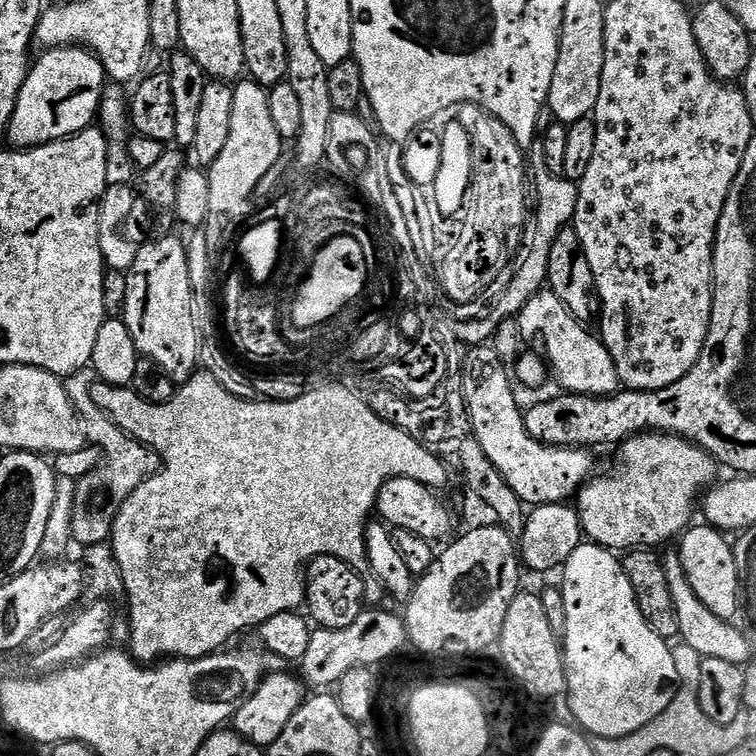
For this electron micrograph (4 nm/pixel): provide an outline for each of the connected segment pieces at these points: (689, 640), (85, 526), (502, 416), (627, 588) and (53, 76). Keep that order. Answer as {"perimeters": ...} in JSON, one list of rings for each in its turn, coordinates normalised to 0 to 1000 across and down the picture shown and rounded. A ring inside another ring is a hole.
{"perimeters":[[[[880,734],[877,742],[881,770],[886,774],[886,796],[892,796],[892,812],[899,835],[898,845],[907,854],[918,854],[918,860],[923,860],[923,865],[931,872],[948,872],[978,881],[988,880],[996,872],[993,868],[997,854],[989,848],[983,829],[975,828],[967,820],[950,817],[950,812],[944,812],[944,807],[938,807],[929,791],[918,786],[918,775],[913,775],[913,765],[907,765],[907,754],[902,754],[898,734]]],[[[110,487],[83,501],[85,515],[101,549],[106,554],[112,583],[134,598],[135,607],[122,623],[99,634],[98,680],[94,681],[94,709],[99,721],[112,725],[140,717],[147,710],[149,692],[159,677],[161,667],[188,640],[206,628],[214,618],[214,610],[201,593],[187,586],[179,578],[169,575],[165,569],[138,545],[123,529],[123,508],[131,497],[120,487]],[[142,651],[140,659],[122,659],[127,653]]],[[[624,458],[618,462],[614,472],[614,525],[619,538],[619,552],[624,560],[627,574],[648,611],[664,627],[680,653],[696,669],[714,667],[745,667],[755,663],[770,644],[786,630],[790,623],[788,614],[783,610],[784,599],[776,593],[730,593],[725,587],[701,579],[693,562],[693,545],[677,520],[679,499],[673,488],[659,474],[659,468],[648,458]]],[[[782,717],[767,718],[763,726],[754,733],[753,741],[746,745],[743,758],[746,758],[746,836],[743,831],[746,903],[753,933],[757,935],[759,954],[783,976],[816,979],[824,974],[839,971],[844,966],[849,966],[849,960],[854,960],[854,955],[865,955],[865,950],[870,950],[870,944],[876,944],[876,939],[881,939],[881,934],[886,934],[899,903],[897,886],[892,886],[892,870],[889,869],[885,848],[876,845],[870,839],[865,839],[865,833],[860,833],[854,817],[849,817],[849,807],[844,807],[839,775],[833,775],[833,765],[828,765],[825,747],[817,739],[813,729],[806,729],[795,721]]],[[[91,61],[87,63],[66,63],[52,70],[54,74],[46,75],[45,83],[38,89],[37,102],[29,114],[29,119],[24,124],[24,140],[19,140],[19,156],[13,156],[13,167],[11,168],[9,189],[17,197],[25,198],[29,196],[50,194],[53,190],[70,189],[73,185],[82,185],[95,181],[108,172],[123,168],[124,160],[128,157],[132,146],[132,131],[140,118],[140,102],[135,82],[127,73],[118,69],[116,65],[104,61]]]]}

